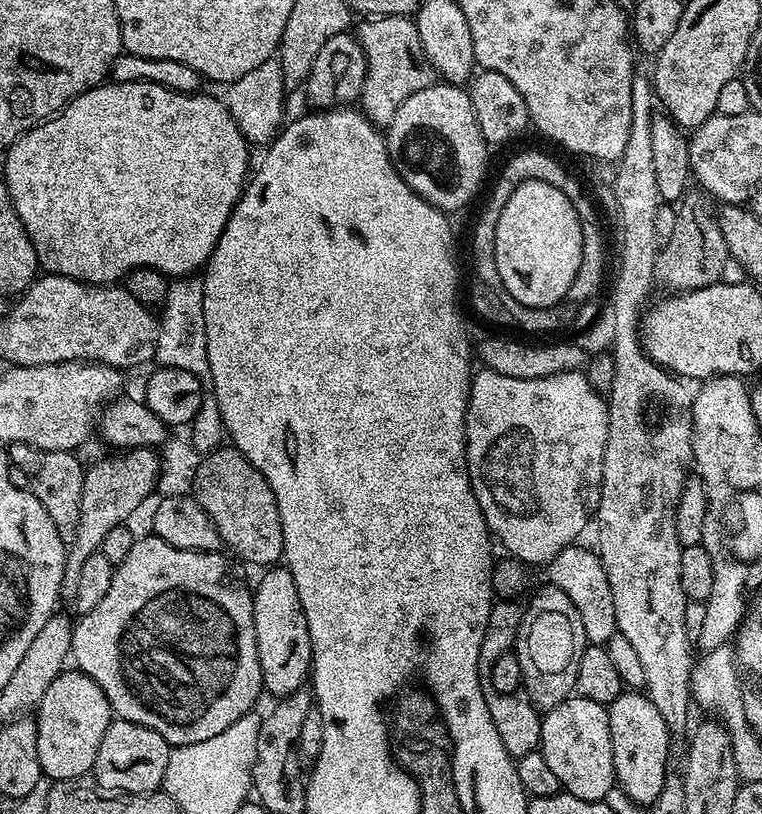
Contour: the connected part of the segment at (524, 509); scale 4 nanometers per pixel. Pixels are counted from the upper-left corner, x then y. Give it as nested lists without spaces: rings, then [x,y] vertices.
[[[487,370],[473,375],[466,410],[468,477],[489,533],[509,557],[524,566],[547,566],[560,551],[580,540],[584,527],[593,523],[600,501],[607,437],[605,397],[590,386],[583,371],[559,372],[546,378],[506,378],[506,374]]]

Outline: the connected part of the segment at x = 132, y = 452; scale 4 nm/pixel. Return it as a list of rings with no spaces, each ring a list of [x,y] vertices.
[[[129,448],[116,454],[113,460],[100,460],[97,464],[88,464],[84,473],[82,486],[82,522],[78,524],[78,538],[67,549],[64,558],[64,573],[60,587],[60,600],[75,602],[78,598],[78,578],[82,571],[82,562],[90,558],[90,554],[101,551],[105,546],[104,539],[119,526],[123,520],[128,520],[140,508],[140,503],[154,492],[160,472],[160,456],[155,448]]]

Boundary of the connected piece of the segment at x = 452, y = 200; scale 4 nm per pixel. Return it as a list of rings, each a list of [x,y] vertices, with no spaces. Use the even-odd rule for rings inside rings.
[[[433,82],[426,90],[410,94],[386,125],[386,143],[388,157],[392,159],[394,170],[406,182],[406,186],[422,197],[427,204],[433,204],[445,214],[452,214],[455,208],[468,204],[472,195],[480,188],[484,180],[484,171],[488,168],[489,145],[476,121],[472,97],[459,84]]]

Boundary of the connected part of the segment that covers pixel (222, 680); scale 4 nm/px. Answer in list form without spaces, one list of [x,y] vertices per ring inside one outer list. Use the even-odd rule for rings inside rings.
[[[145,534],[141,540],[136,540],[128,548],[128,553],[124,556],[124,561],[115,565],[110,590],[106,590],[106,598],[94,606],[94,610],[83,613],[75,621],[72,630],[72,650],[71,659],[76,664],[79,671],[84,672],[98,686],[102,686],[102,694],[110,702],[113,713],[119,719],[129,720],[138,726],[146,726],[162,738],[170,746],[182,744],[193,744],[194,742],[206,742],[206,738],[214,738],[214,734],[222,734],[238,718],[242,718],[247,712],[253,711],[257,706],[256,699],[262,696],[264,683],[262,682],[262,670],[258,666],[258,646],[254,638],[254,606],[252,605],[253,589],[248,588],[232,573],[232,568],[228,565],[229,557],[220,552],[195,552],[186,550],[178,546],[170,546],[170,542],[162,542],[162,538],[151,534]]]

